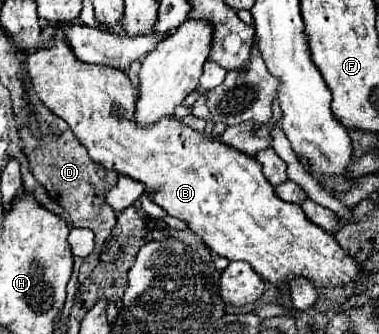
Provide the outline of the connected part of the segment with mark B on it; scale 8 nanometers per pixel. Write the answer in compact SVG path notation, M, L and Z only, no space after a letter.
M53 41L51 47L41 47L35 53L29 53L25 65L37 97L71 127L79 143L87 149L89 157L109 171L117 171L119 175L141 181L151 201L163 207L171 217L185 221L187 227L199 235L213 253L227 257L229 261L247 261L263 279L275 285L285 283L295 275L307 277L319 291L315 305L317 311L337 309L339 303L353 295L353 285L361 279L361 269L357 263L353 263L353 259L341 251L331 233L313 225L303 215L299 205L287 203L275 195L273 185L265 179L261 163L255 157L247 157L219 139L191 129L175 115L167 115L149 127L141 127L135 121L135 103L139 91L131 85L127 73L115 67L81 63L75 59L69 47L65 47L65 41Z

